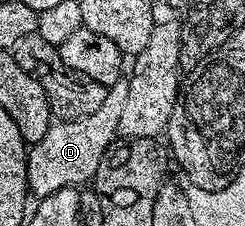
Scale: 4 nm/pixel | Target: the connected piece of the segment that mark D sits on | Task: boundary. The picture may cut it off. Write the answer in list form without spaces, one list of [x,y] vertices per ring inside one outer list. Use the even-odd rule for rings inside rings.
[[[126,82],[114,83],[112,87],[106,88],[106,92],[105,101],[97,108],[97,113],[89,113],[89,117],[52,122],[45,137],[41,137],[39,143],[30,144],[27,153],[27,186],[30,194],[42,197],[57,193],[57,189],[78,188],[83,185],[79,183],[86,179],[87,182],[94,180],[97,165],[101,165],[101,157],[119,135],[127,92]]]

